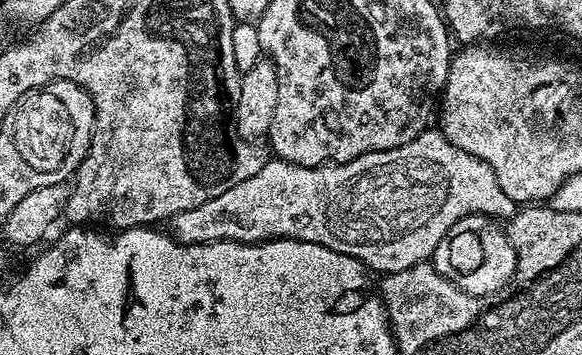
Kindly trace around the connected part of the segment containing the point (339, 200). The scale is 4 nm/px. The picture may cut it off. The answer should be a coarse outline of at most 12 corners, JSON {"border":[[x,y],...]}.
{"border":[[442,130],[268,158],[171,216],[180,243],[309,241],[390,273],[517,205]]}

